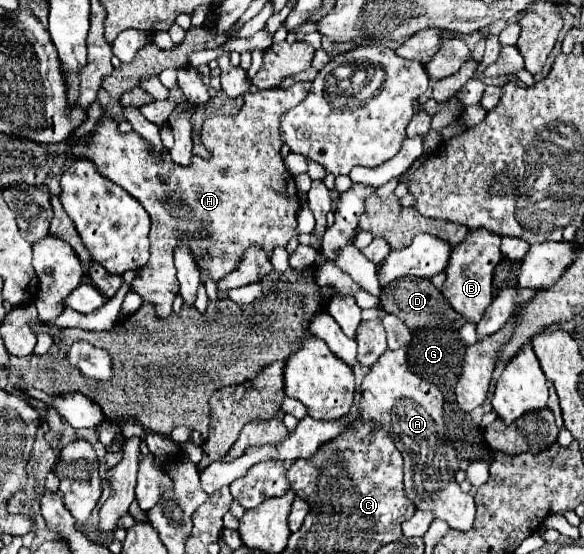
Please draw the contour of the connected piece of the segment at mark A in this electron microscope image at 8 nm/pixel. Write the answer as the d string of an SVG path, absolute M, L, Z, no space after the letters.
M408 345L392 351L386 349L380 359L370 367L362 381L362 389L370 389L370 399L362 399L360 423L376 423L388 427L388 437L404 459L404 489L406 497L420 511L432 511L436 519L442 519L456 531L468 531L474 523L474 497L464 493L456 483L458 459L454 447L446 441L446 425L442 419L444 397L432 381L416 375L408 365Z

